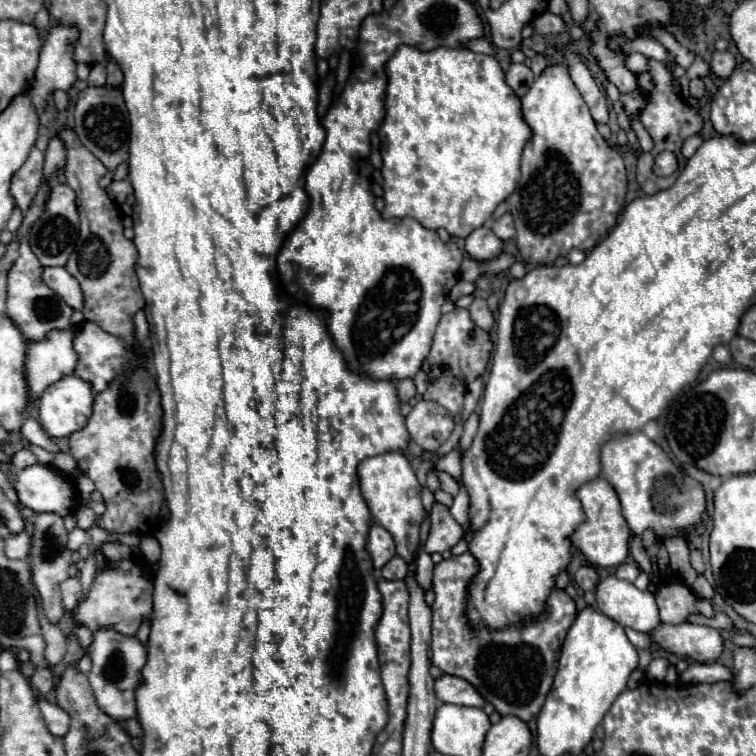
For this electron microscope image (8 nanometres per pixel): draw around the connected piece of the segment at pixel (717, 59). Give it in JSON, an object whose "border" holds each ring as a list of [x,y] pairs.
{"border":[[[729,50],[727,52],[713,52],[711,74],[719,76],[719,78],[729,78],[733,68],[735,68],[735,56]]]}

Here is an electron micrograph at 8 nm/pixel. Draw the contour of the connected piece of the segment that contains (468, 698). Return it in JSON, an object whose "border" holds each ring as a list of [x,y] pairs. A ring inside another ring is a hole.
{"border":[[[443,674],[435,680],[435,696],[441,702],[451,702],[451,704],[461,704],[461,706],[481,708],[485,704],[481,694],[477,694],[477,690],[469,682],[457,676],[449,676],[449,674]]]}

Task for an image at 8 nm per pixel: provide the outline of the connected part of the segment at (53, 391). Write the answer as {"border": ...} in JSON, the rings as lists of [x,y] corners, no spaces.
{"border":[[[75,374],[65,376],[59,382],[51,384],[43,392],[43,396],[39,398],[39,422],[41,422],[43,430],[47,432],[47,436],[65,438],[65,436],[73,434],[73,432],[81,430],[87,424],[87,420],[89,420],[89,416],[93,412],[93,398],[95,398],[95,394],[91,390],[91,384],[81,380]]]}

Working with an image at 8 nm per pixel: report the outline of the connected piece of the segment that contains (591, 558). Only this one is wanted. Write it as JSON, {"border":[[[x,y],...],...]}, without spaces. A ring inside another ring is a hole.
{"border":[[[595,478],[591,482],[581,484],[575,490],[575,496],[579,498],[583,512],[585,512],[585,522],[581,522],[577,526],[577,530],[571,534],[571,544],[575,550],[581,552],[581,556],[587,560],[587,564],[591,566],[599,566],[599,568],[611,568],[611,566],[619,566],[625,562],[627,554],[629,554],[629,538],[631,538],[631,530],[621,514],[621,504],[619,498],[613,490],[613,486],[609,486],[609,482],[605,482],[605,478]]]}

